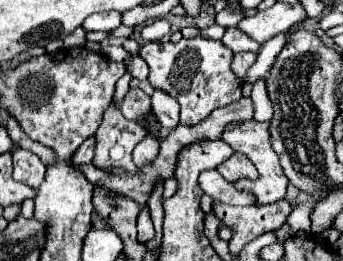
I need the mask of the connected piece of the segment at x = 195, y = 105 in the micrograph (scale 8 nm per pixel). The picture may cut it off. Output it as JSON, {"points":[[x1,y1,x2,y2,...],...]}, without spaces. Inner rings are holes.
{"points":[[191,38,191,40,181,40,177,44,173,42,147,42,141,52,143,60,149,64,149,82,155,88,165,90,167,94,171,94,173,98,177,98,177,102,181,104,181,124,185,126,195,126,201,120,205,120,215,108,227,106,231,102,237,102,243,94,241,94,241,86,243,82,233,74,231,70,231,62,233,62,233,52,227,50,219,40,205,40,205,38]]}

